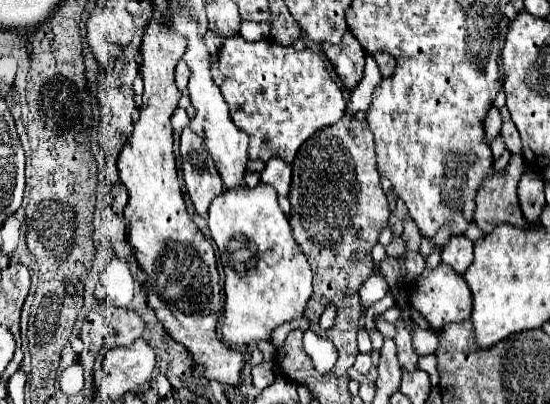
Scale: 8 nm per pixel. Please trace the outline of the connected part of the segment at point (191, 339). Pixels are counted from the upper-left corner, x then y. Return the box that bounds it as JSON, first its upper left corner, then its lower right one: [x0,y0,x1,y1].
[118,21,244,387]

